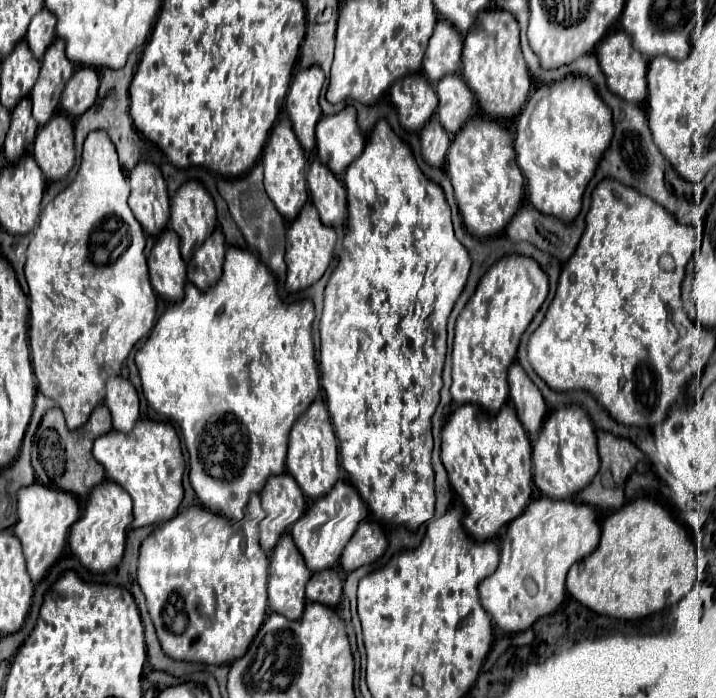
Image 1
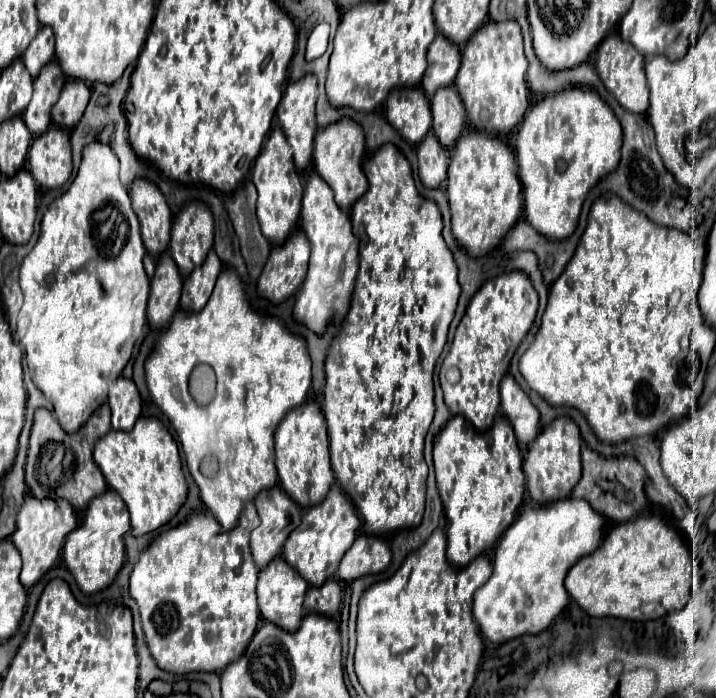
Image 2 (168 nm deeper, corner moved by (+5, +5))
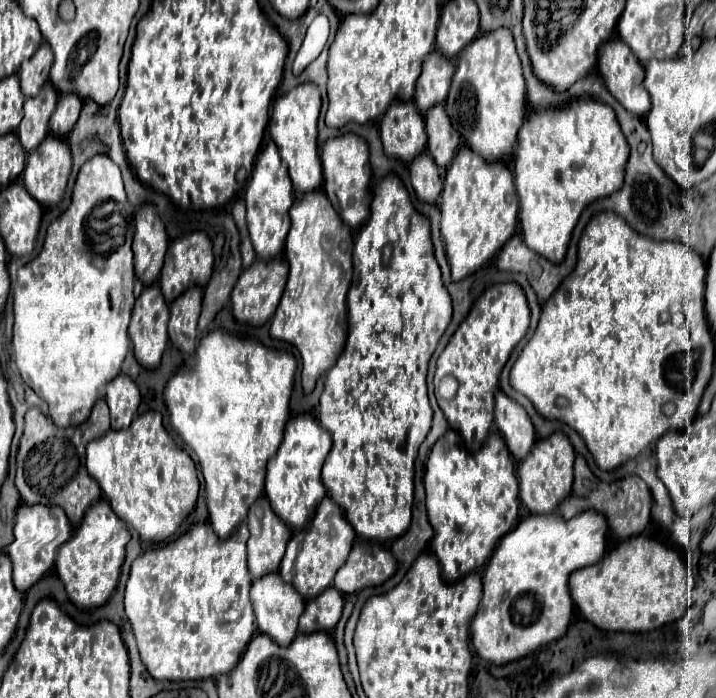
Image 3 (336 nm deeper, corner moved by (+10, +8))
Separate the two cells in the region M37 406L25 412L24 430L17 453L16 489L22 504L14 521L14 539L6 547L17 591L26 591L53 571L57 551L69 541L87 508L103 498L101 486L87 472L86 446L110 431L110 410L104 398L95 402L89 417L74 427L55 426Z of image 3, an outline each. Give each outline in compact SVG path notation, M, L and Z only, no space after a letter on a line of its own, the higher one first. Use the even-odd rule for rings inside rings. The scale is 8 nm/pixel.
M104 398L95 402L89 417L74 427L55 426L37 406L25 412L24 430L17 453L16 489L24 505L61 507L73 529L78 528L87 508L103 498L101 486L87 472L86 446L110 431L110 410Z
M24 505L18 508L14 521L14 539L6 547L6 555L12 563L12 580L17 591L26 591L38 583L48 572L53 571L57 551L73 534L69 518L61 507L48 505Z

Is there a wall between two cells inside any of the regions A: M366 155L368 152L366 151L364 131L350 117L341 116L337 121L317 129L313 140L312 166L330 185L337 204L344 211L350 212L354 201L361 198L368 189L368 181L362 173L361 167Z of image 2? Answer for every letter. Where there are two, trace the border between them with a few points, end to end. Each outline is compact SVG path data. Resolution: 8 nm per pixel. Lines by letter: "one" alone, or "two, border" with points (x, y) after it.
A: one

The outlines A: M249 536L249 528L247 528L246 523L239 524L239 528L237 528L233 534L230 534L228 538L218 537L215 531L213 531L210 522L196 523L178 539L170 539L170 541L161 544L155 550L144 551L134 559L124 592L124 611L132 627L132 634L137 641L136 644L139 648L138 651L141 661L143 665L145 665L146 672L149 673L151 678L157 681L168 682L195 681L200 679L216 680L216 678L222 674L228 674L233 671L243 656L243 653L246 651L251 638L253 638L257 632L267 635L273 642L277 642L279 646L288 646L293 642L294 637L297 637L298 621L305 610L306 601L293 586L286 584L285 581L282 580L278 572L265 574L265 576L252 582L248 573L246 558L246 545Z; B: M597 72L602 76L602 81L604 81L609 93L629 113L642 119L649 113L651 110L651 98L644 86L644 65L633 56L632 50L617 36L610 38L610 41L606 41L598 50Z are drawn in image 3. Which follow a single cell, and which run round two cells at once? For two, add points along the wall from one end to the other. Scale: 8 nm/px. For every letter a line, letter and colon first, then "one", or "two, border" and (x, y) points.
A: two, border (252, 582), (249, 590), (249, 600), (257, 631)
B: one

